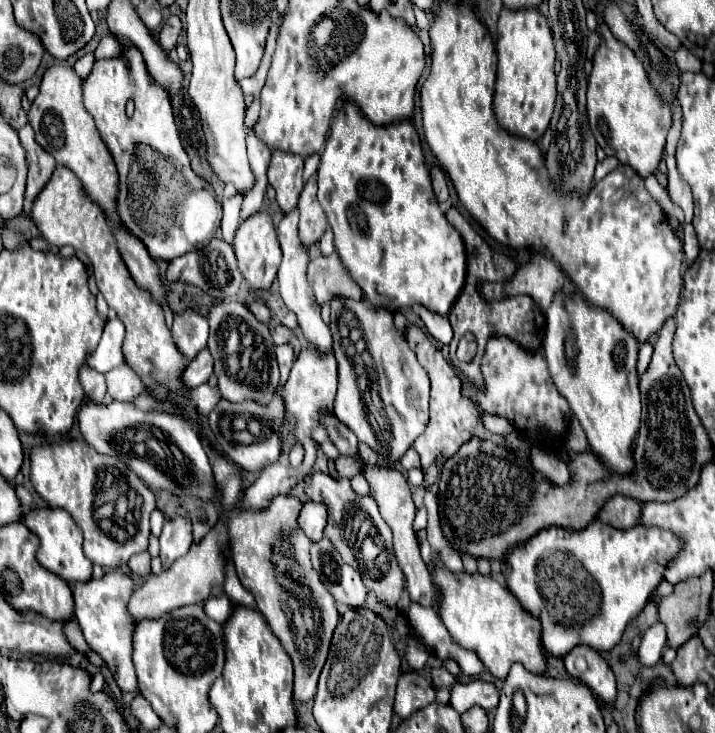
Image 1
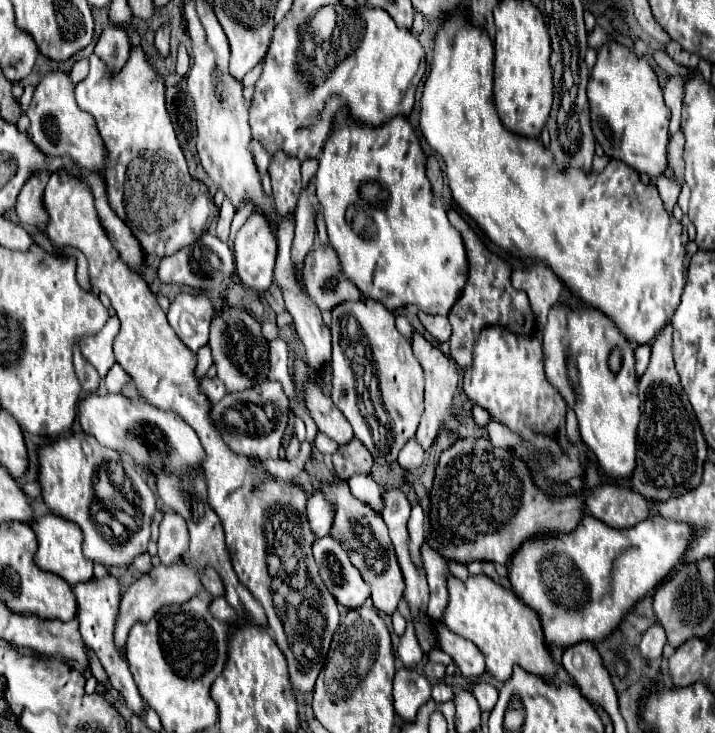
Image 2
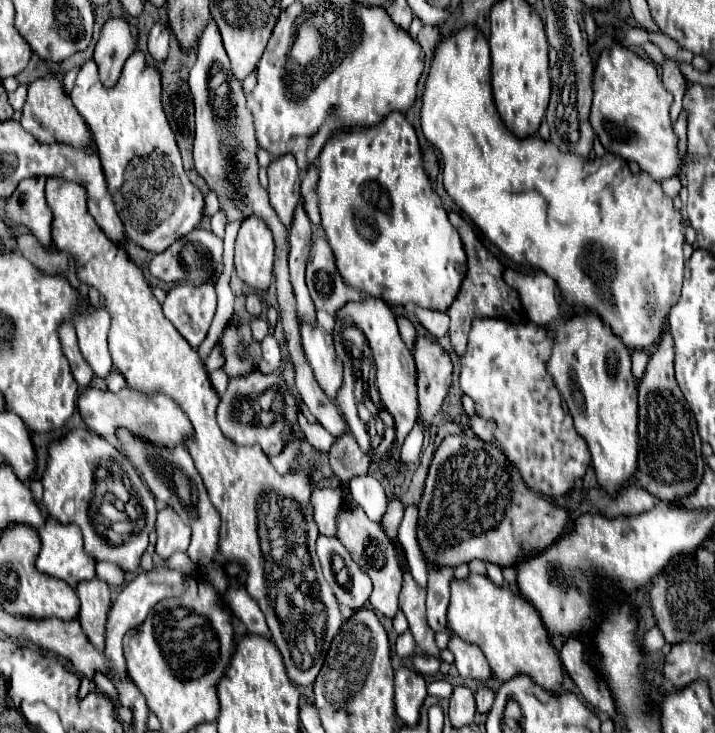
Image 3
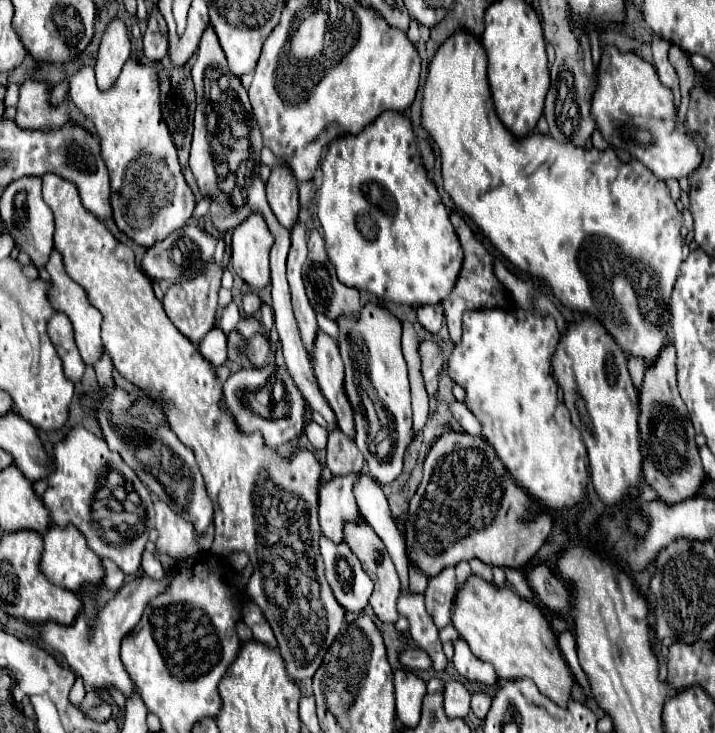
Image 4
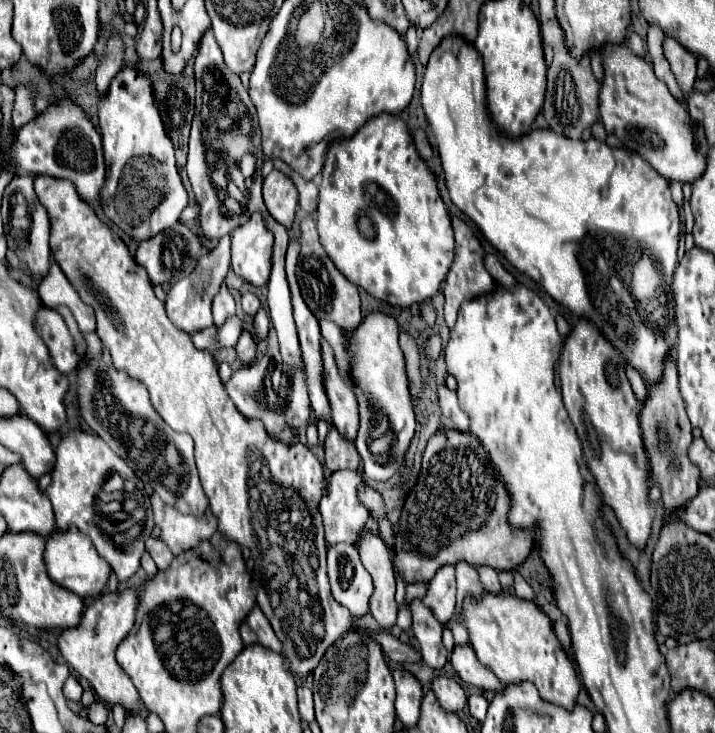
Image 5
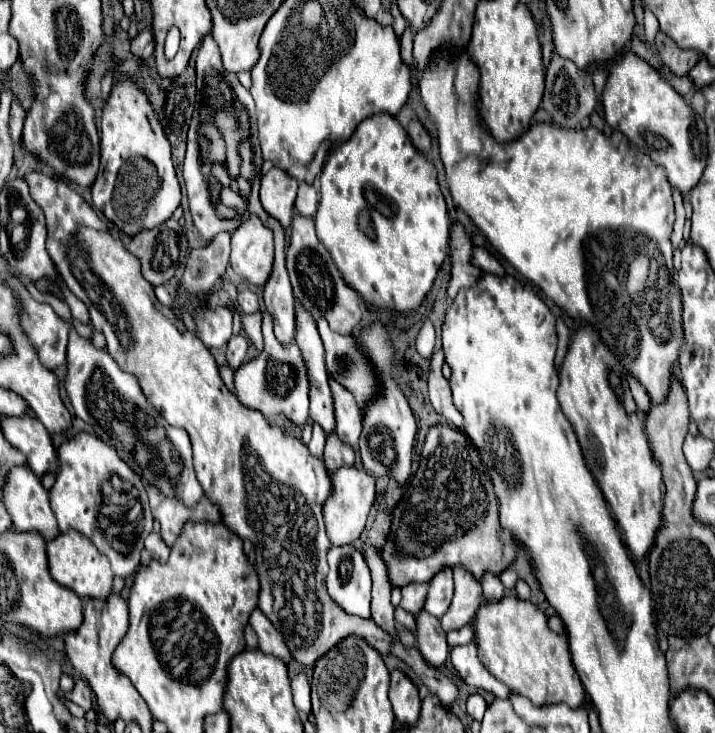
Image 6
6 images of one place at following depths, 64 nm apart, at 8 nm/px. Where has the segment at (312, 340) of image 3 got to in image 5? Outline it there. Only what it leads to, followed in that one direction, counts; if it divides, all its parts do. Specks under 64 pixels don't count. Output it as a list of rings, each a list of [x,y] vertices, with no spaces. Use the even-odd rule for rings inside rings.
[[[322,342],[322,356],[324,356],[324,386],[332,408],[332,424],[342,438],[354,442],[360,426],[358,402],[354,390],[338,374],[332,350],[324,342]]]

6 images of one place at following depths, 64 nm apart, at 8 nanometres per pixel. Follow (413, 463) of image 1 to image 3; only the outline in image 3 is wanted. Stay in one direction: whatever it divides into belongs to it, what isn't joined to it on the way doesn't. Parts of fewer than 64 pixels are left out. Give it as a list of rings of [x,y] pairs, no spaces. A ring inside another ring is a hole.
[[[418,410],[418,418],[416,418],[416,426],[410,430],[404,446],[402,446],[402,462],[416,462],[420,458],[420,452],[422,452],[422,440],[424,440],[424,434],[422,434],[422,416],[420,416],[420,410]]]

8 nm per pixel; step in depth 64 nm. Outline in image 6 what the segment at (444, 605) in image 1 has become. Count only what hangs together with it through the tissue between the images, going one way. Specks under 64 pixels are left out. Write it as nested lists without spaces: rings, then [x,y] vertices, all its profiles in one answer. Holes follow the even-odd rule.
[[[514,596],[484,602],[474,616],[474,626],[482,664],[512,692],[530,698],[534,706],[558,702],[566,702],[570,708],[584,706],[584,686],[570,662],[568,640],[548,628],[544,612],[532,602]]]

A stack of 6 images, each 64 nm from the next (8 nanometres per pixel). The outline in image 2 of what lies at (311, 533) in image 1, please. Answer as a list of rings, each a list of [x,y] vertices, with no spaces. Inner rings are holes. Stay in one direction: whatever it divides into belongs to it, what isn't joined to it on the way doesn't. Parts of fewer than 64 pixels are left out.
[[[314,490],[314,494],[308,498],[306,508],[313,532],[318,538],[326,536],[332,528],[334,504],[330,500],[326,500],[326,496],[320,490]]]

